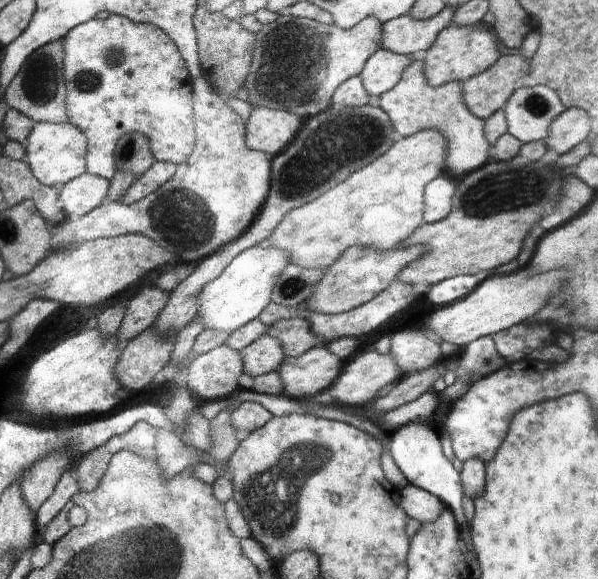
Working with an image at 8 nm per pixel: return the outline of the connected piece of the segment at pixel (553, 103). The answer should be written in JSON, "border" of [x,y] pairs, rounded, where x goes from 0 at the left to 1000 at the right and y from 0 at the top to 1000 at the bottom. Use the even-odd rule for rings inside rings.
{"border":[[[871,147],[843,187],[848,228],[873,249],[905,244],[930,204],[946,192],[938,168],[918,150]]]}

